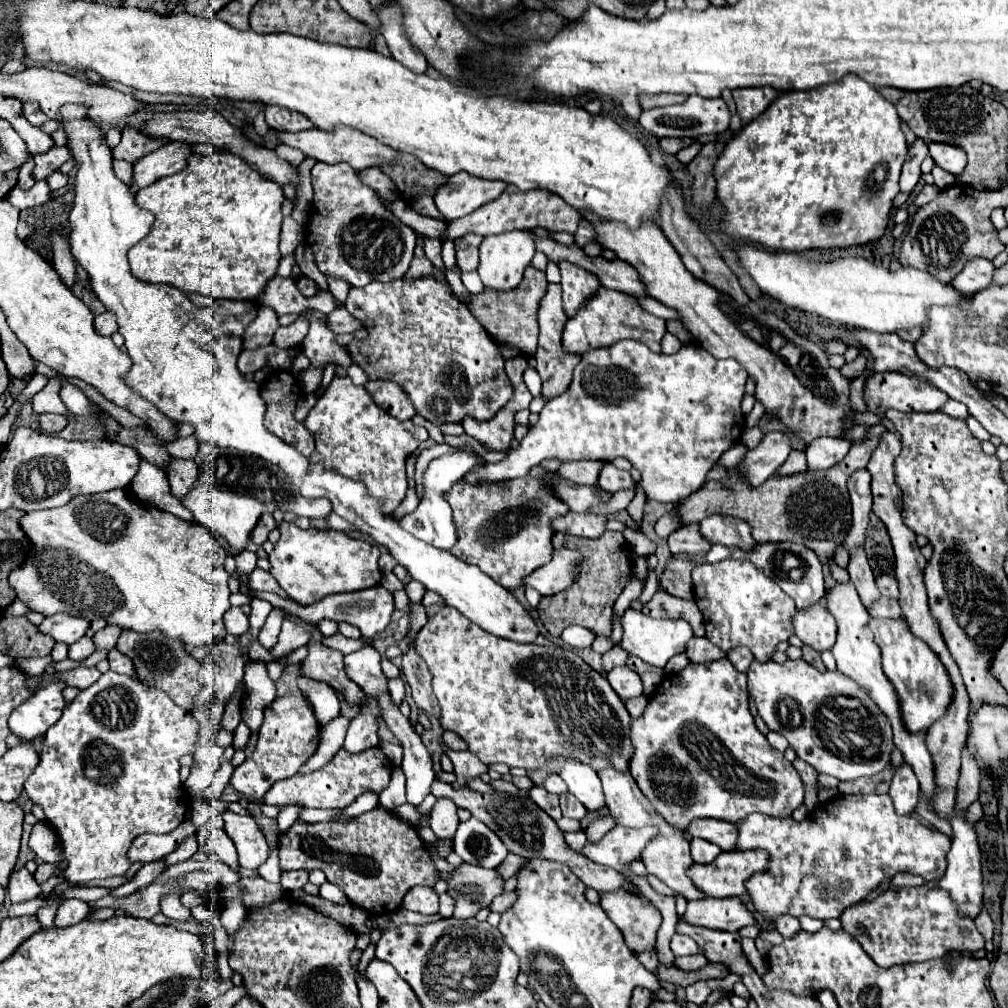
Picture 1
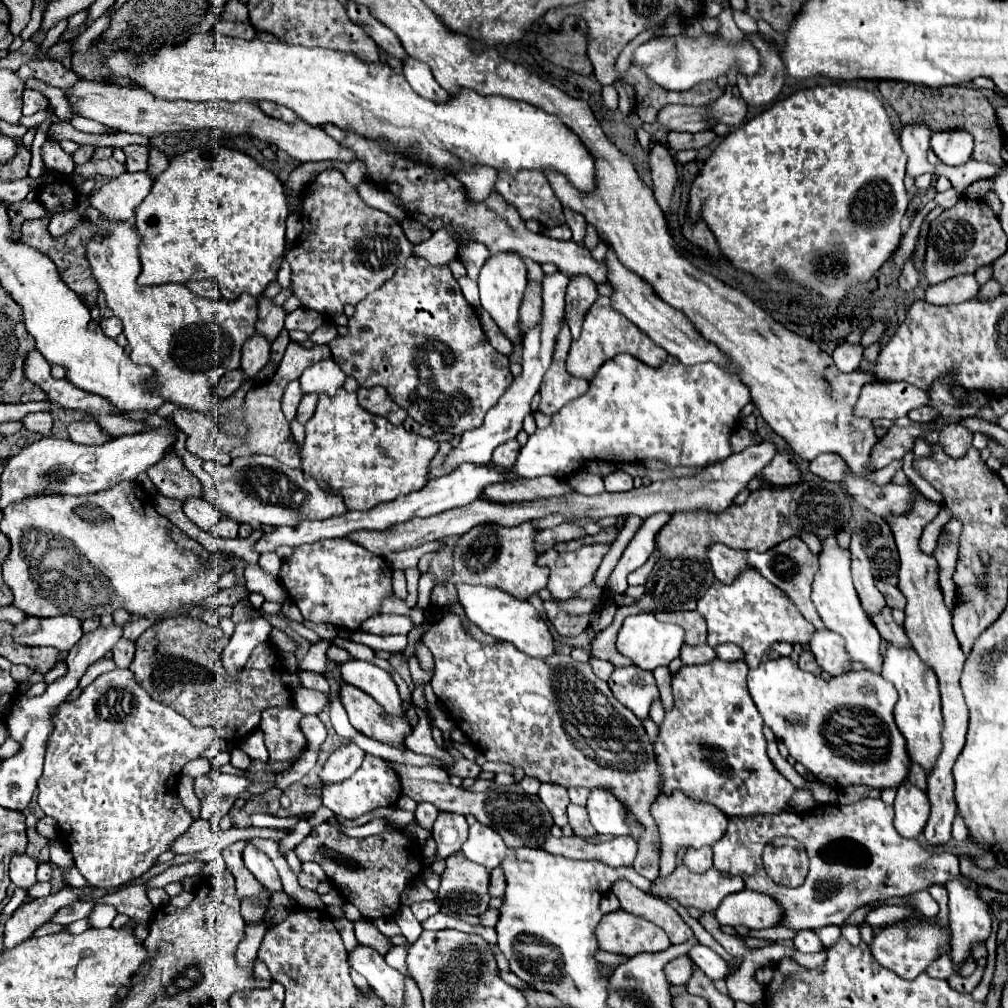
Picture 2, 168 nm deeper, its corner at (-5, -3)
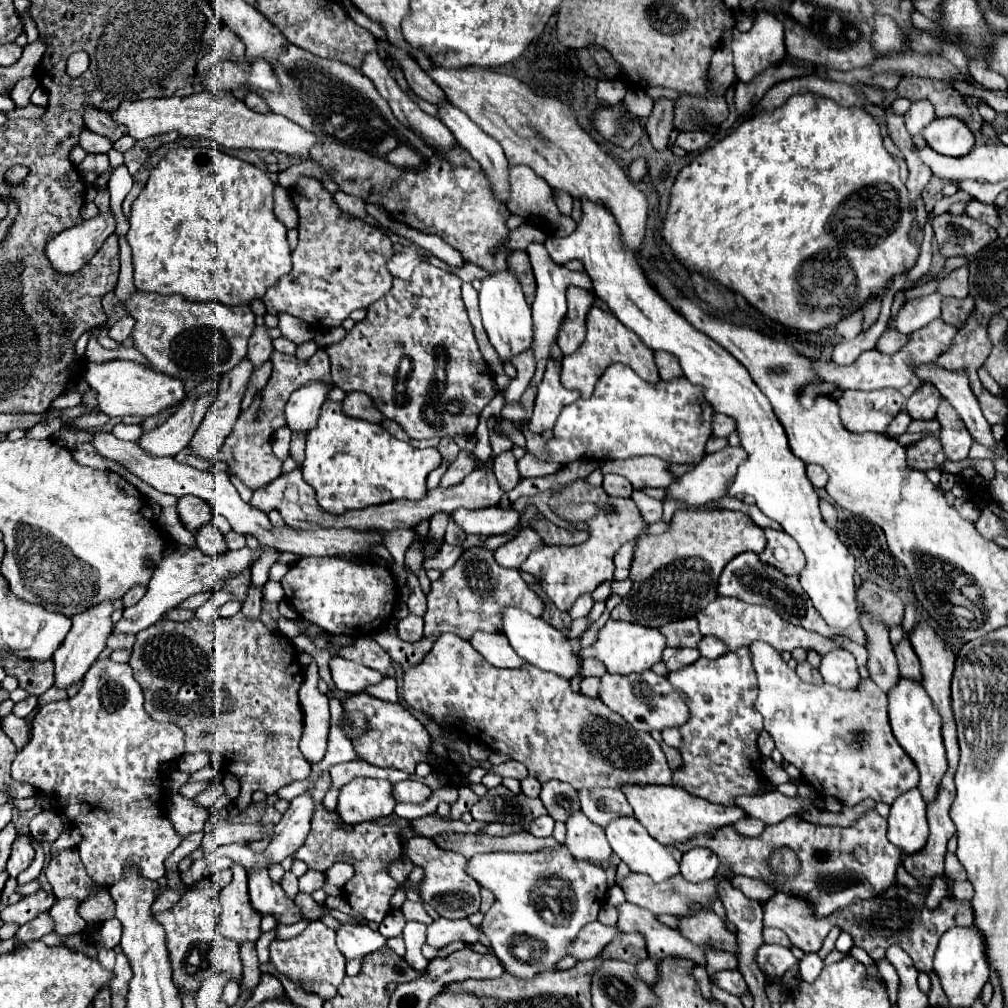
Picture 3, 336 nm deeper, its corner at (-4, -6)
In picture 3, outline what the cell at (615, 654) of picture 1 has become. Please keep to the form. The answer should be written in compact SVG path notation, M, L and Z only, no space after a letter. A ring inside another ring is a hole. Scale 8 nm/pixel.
M586 677L580 683L580 693L586 695L586 697L596 697L598 689L600 689L600 679L598 677Z

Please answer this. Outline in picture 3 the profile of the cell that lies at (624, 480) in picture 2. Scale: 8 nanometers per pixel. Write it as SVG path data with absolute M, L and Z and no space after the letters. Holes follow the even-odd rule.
M614 473L604 475L604 485L602 487L610 497L630 497L632 491L634 491L628 479L624 479L622 475L614 475Z

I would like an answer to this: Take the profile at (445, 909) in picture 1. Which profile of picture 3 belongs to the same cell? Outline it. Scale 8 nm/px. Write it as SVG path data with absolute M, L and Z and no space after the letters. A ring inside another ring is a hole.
M414 921L412 923L406 923L402 937L406 941L406 955L404 955L406 963L410 963L410 967L414 967L418 971L426 969L430 961L420 955L420 949L422 949L424 939L426 939L426 925L414 923Z

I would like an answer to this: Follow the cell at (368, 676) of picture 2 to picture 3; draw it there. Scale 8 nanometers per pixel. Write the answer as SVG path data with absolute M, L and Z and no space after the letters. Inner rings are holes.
M342 657L330 659L330 671L332 671L336 689L350 691L350 693L362 693L368 685L374 685L382 679L380 671L348 661L348 659L342 659Z

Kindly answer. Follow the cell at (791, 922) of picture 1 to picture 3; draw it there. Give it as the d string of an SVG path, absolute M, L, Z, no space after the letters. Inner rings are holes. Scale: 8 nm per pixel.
M806 953L804 959L800 961L800 973L802 973L802 979L806 983L814 983L814 979L818 979L820 971L822 971L822 959L816 955L816 953Z

